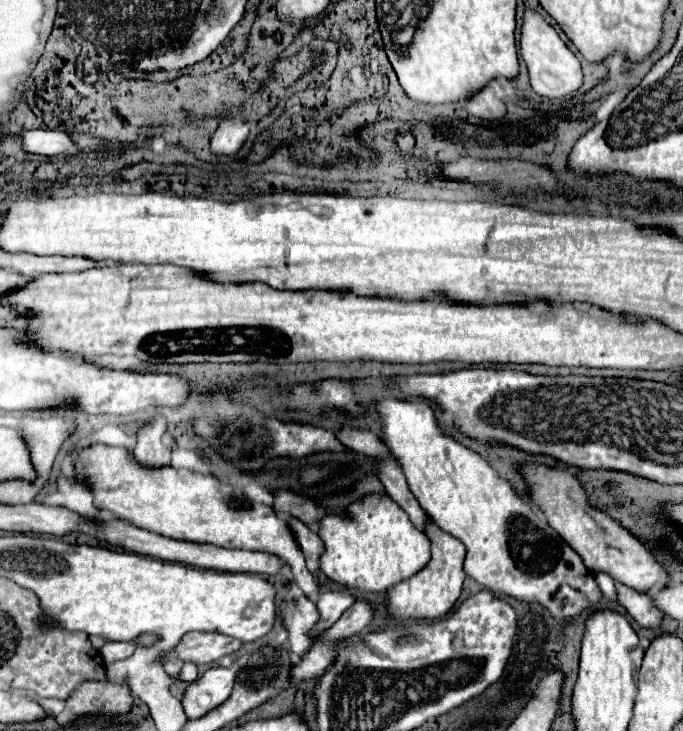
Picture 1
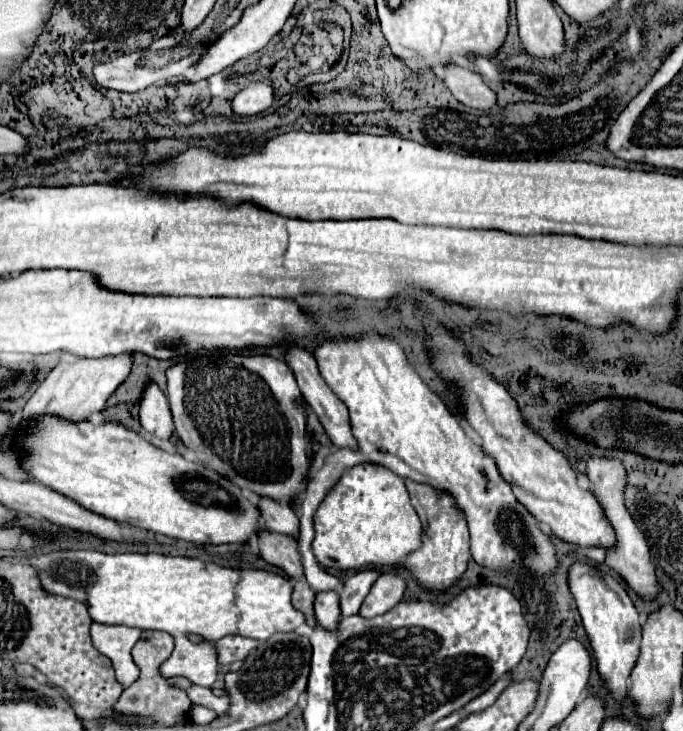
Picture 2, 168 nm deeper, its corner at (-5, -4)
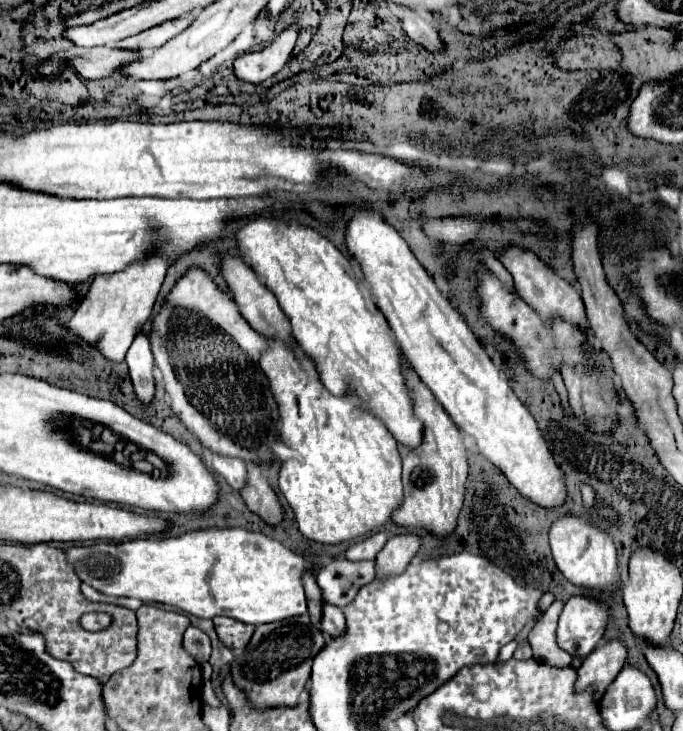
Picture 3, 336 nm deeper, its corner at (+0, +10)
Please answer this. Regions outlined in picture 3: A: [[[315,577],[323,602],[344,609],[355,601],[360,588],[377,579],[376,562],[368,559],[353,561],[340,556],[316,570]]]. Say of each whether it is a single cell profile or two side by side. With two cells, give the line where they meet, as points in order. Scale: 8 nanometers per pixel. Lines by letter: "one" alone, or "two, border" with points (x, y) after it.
A: one

